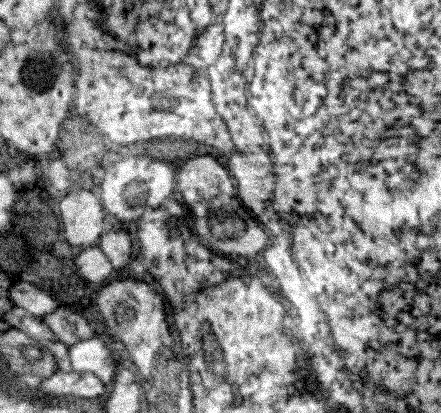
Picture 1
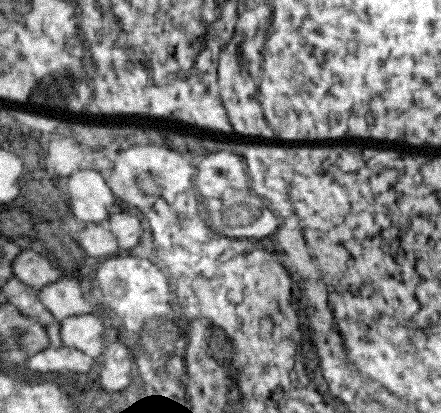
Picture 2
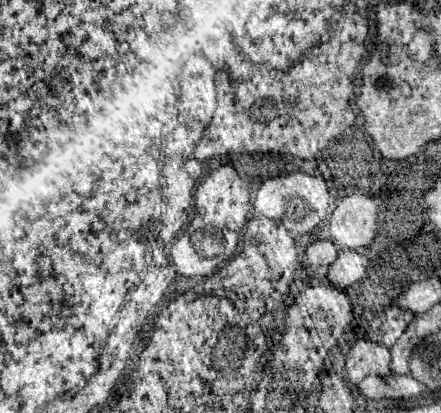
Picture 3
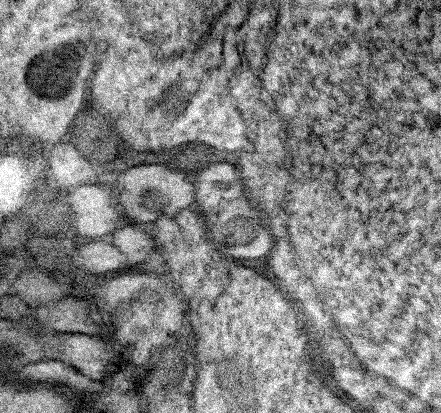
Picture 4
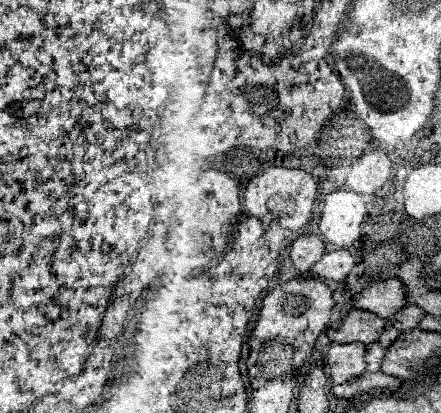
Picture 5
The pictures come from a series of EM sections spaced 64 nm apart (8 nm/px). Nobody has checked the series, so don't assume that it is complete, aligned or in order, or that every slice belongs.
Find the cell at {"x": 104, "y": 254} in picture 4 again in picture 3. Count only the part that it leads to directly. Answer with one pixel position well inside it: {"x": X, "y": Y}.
{"x": 348, "y": 264}

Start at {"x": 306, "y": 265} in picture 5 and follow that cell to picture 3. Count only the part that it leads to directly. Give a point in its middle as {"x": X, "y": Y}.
{"x": 317, "y": 256}

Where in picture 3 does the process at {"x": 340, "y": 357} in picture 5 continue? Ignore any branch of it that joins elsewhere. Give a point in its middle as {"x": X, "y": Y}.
{"x": 364, "y": 357}

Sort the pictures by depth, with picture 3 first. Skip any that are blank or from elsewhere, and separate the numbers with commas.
3, 1, 2, 4, 5

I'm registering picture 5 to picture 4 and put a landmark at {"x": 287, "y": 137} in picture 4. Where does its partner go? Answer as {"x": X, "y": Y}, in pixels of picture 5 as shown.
{"x": 160, "y": 129}

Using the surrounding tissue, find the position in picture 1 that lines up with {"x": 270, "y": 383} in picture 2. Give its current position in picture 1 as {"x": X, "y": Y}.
{"x": 272, "y": 401}

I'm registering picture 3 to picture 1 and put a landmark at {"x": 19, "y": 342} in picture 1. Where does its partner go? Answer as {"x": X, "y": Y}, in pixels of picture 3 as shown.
{"x": 434, "y": 341}

